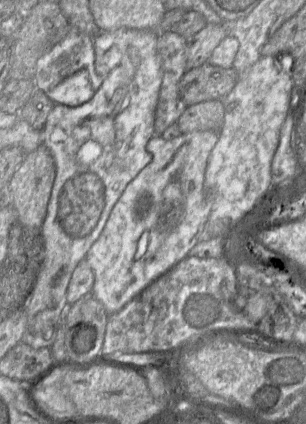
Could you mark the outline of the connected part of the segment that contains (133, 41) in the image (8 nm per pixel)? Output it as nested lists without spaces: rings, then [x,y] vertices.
[[[117,29],[114,31],[101,31],[98,35],[92,38],[95,50],[95,71],[102,79],[100,88],[95,95],[86,103],[77,107],[68,107],[64,105],[54,105],[49,113],[45,126],[41,131],[42,145],[44,145],[51,153],[55,162],[55,179],[52,186],[51,196],[48,202],[47,214],[41,227],[41,234],[44,240],[44,259],[42,268],[36,280],[36,284],[31,293],[30,299],[26,305],[25,312],[27,315],[27,325],[24,332],[23,340],[25,344],[35,348],[50,348],[55,340],[58,330],[58,323],[62,314],[65,314],[67,307],[67,288],[71,276],[80,261],[86,258],[86,255],[101,235],[109,215],[123,194],[126,186],[146,167],[152,160],[150,153],[146,151],[148,141],[155,135],[154,119],[155,110],[158,103],[160,86],[162,81],[161,57],[157,51],[157,34],[153,30],[139,29]]]

